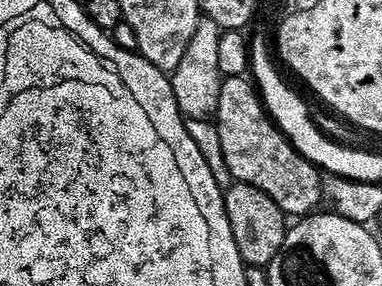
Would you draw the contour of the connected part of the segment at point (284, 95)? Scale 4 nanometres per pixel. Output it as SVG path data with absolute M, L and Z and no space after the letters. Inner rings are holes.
M258 35L250 41L250 69L257 84L257 88L264 100L268 114L272 116L273 122L287 135L289 142L297 152L309 163L317 168L325 169L328 165L328 142L324 131L319 128L312 119L312 113L307 103L284 81L272 63L268 41Z

